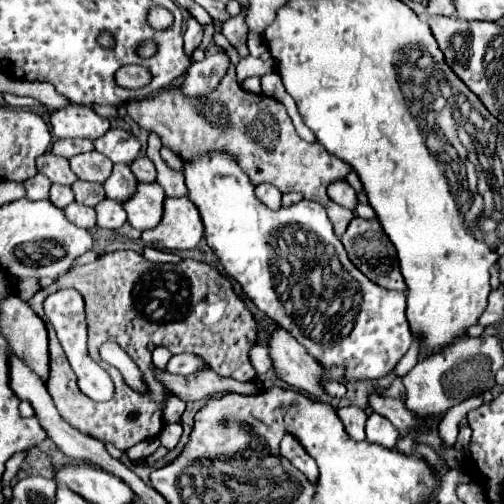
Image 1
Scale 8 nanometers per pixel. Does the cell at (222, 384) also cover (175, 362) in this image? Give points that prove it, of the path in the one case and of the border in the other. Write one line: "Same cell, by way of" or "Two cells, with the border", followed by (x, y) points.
Two cells, with the border (165, 371), (171, 372), (172, 374), (178, 376), (186, 377), (195, 374), (198, 371), (210, 368)

